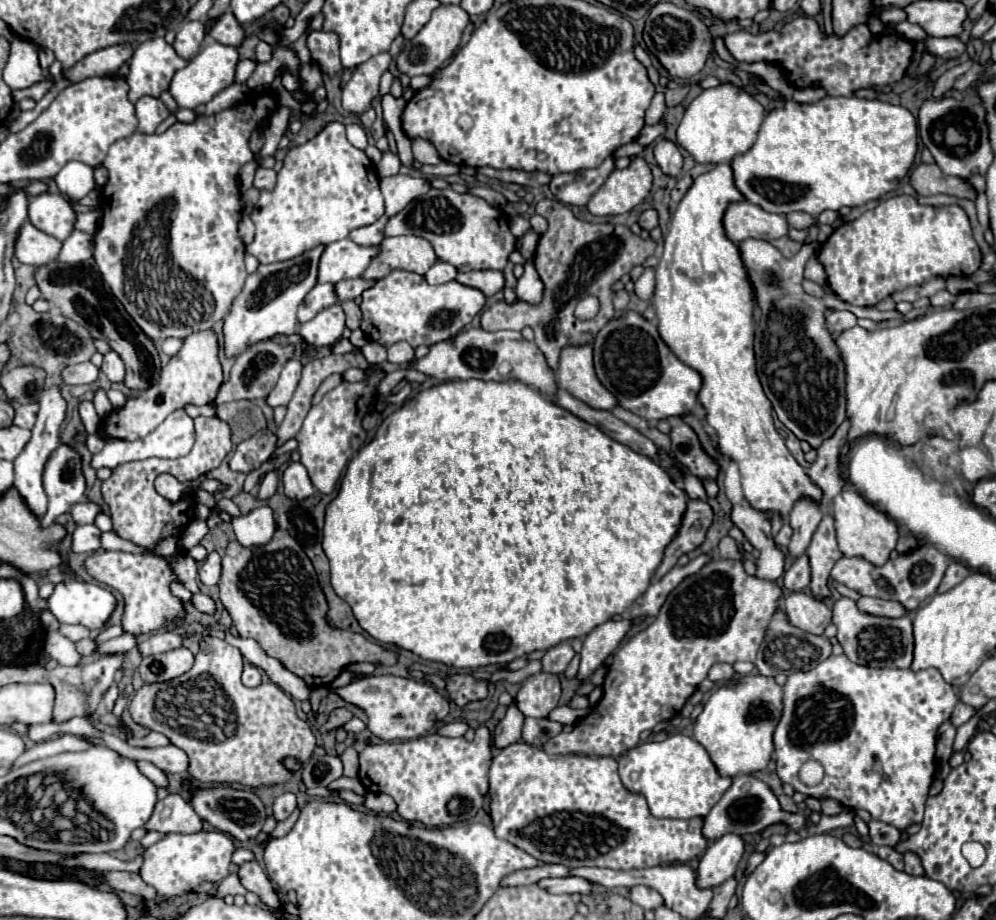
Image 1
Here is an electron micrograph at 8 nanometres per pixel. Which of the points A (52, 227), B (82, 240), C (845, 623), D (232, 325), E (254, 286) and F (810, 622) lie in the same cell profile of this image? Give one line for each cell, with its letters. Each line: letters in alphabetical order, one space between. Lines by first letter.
A
B
C
D E
F

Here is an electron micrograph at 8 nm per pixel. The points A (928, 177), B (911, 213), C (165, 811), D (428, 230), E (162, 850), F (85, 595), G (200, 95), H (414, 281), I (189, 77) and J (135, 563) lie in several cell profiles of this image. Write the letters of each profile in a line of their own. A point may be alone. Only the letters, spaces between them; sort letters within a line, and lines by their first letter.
A
B
C
D
E
F
G I
H
J

